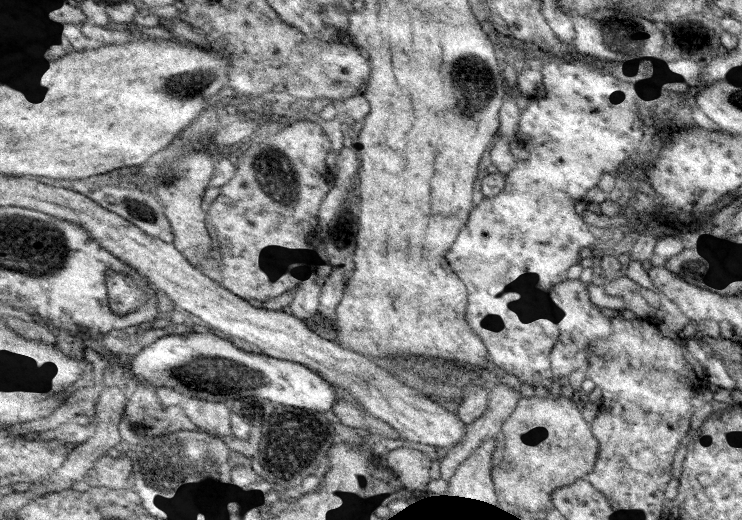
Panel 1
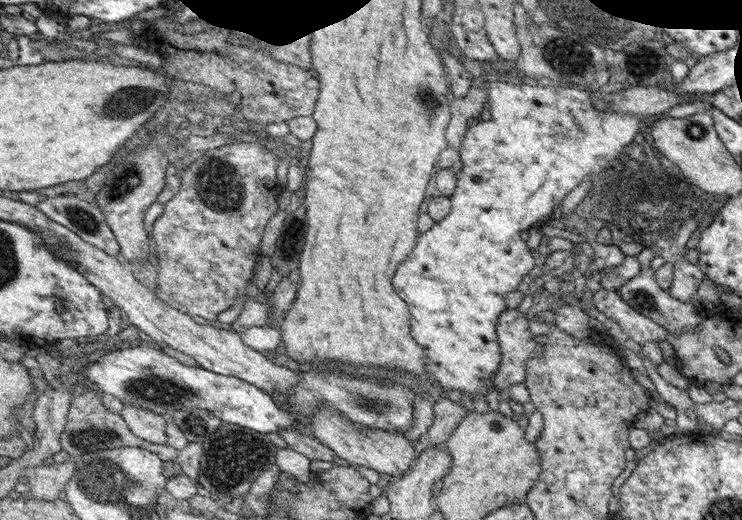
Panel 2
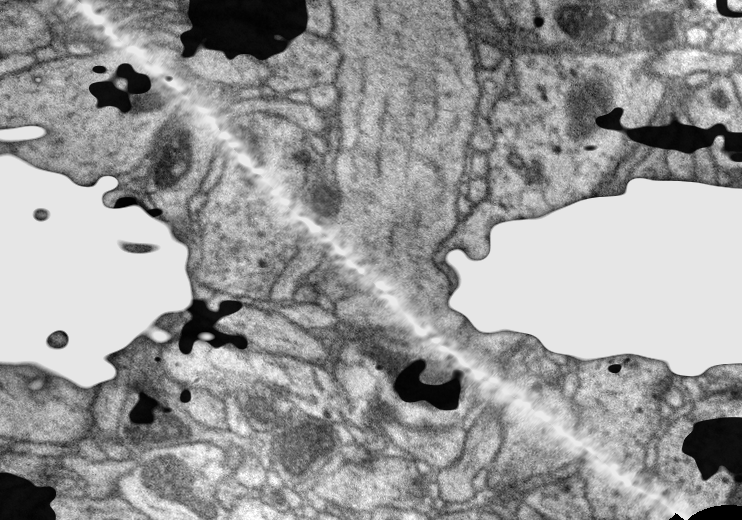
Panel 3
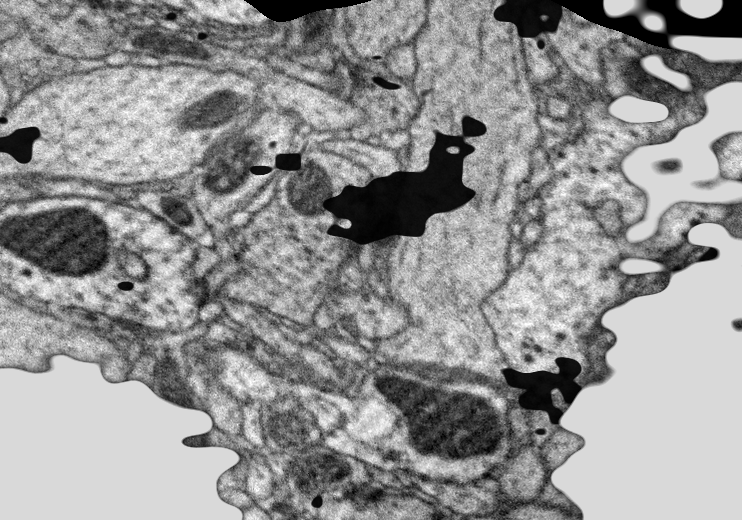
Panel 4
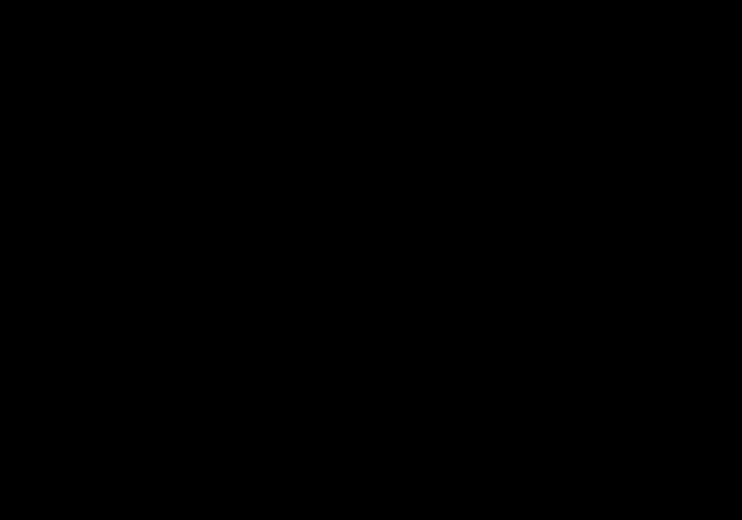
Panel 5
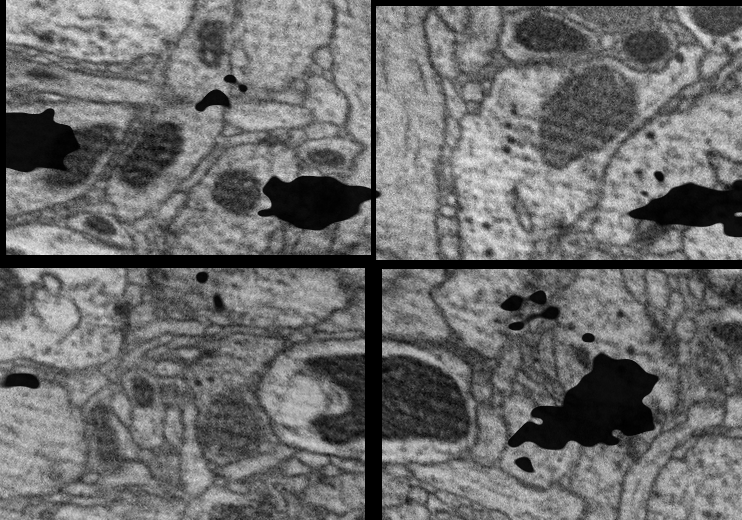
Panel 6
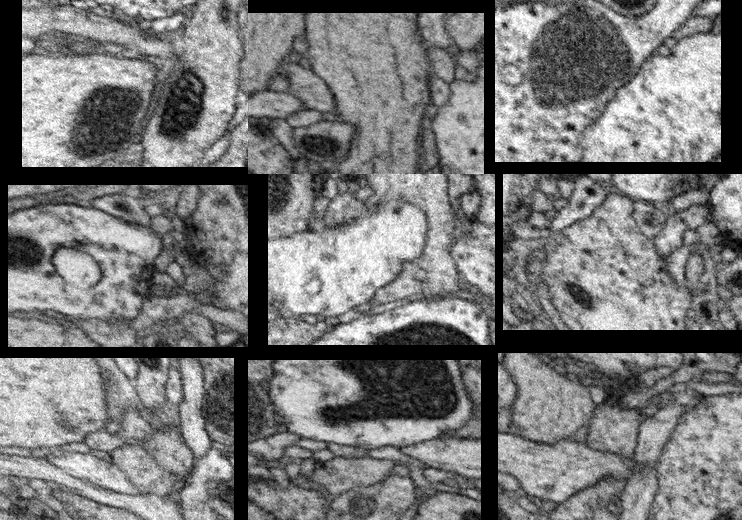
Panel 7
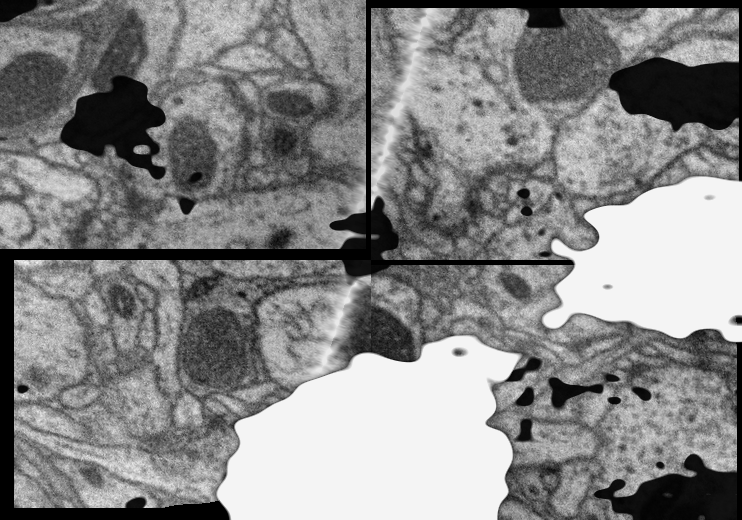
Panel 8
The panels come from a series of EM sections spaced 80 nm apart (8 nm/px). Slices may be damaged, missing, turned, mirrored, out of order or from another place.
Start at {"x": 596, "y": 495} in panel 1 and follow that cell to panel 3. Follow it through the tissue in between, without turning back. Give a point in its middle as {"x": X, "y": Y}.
{"x": 562, "y": 502}

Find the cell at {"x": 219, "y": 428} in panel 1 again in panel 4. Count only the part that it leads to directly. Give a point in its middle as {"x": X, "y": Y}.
{"x": 226, "y": 411}

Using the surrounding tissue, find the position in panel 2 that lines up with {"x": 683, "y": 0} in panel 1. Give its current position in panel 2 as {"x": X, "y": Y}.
{"x": 640, "y": 30}

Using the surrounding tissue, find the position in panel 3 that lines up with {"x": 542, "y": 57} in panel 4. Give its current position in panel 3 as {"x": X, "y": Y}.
{"x": 468, "y": 4}

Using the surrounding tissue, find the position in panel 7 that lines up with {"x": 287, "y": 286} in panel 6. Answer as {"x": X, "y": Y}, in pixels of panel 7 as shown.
{"x": 337, "y": 263}

